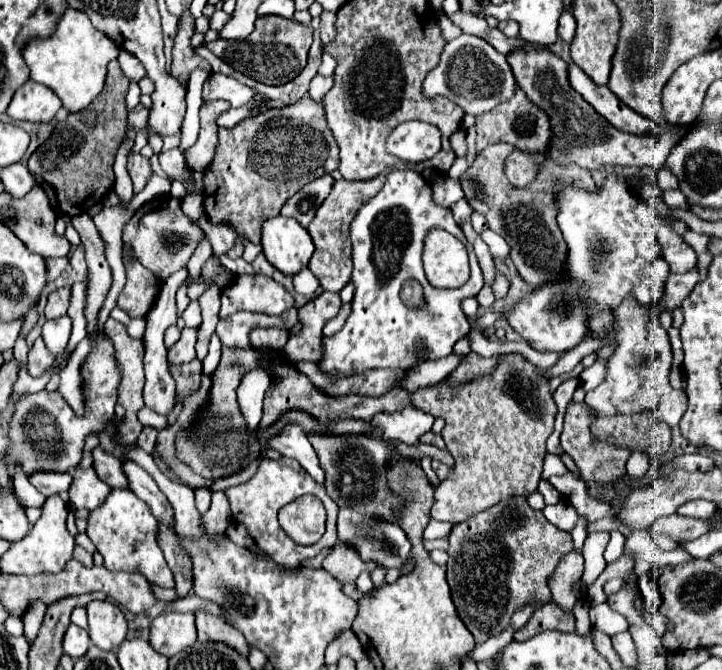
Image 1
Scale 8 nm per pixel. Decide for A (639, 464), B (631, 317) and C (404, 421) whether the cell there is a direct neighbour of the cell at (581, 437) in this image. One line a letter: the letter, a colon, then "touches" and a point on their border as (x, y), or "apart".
A: touches (626, 462)
B: touches (592, 408)
C: apart

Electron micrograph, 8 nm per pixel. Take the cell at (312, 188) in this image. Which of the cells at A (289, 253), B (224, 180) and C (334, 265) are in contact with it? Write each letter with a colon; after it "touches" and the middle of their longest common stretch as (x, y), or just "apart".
A: touches (293, 218)
B: touches (300, 188)
C: touches (320, 204)

